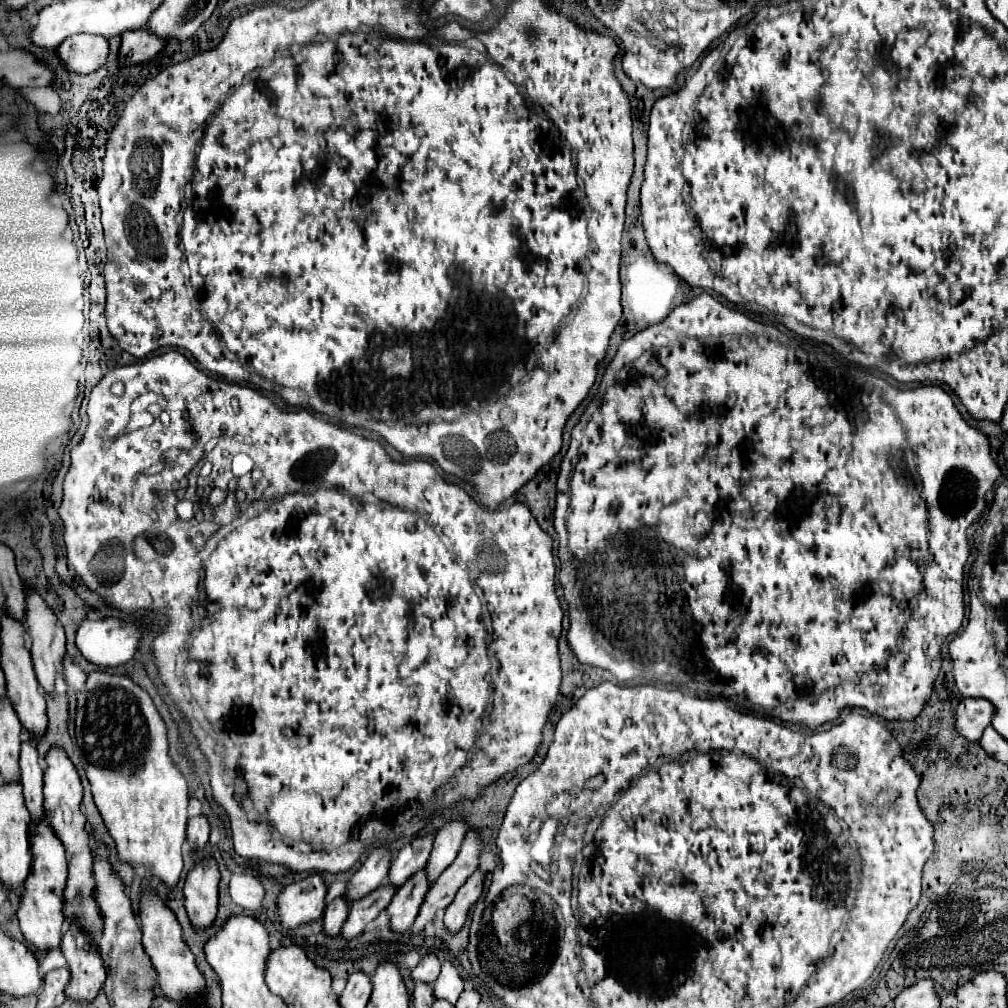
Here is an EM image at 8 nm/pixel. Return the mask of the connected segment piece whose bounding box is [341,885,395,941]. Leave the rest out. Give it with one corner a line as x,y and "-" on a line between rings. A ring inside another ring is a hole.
381,885
379,889
371,891
367,897
351,903
347,921
341,929
341,937
349,941
349,939
357,937
359,933
363,933
363,929
389,905
393,891
395,889
391,885

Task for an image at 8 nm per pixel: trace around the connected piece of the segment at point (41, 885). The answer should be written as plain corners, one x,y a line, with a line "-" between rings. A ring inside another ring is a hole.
45,819
35,829
35,839
31,841
33,863
25,885
25,895
17,909
17,919
25,939
39,951
57,949
61,945
61,925
63,925
63,889
67,881
67,859
61,841
55,837
53,829

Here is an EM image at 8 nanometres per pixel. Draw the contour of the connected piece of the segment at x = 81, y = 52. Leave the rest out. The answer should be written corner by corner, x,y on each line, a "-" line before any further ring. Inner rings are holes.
73,35
67,37
57,49
55,55
67,67
69,73
89,75
97,71
109,53
109,43
101,35

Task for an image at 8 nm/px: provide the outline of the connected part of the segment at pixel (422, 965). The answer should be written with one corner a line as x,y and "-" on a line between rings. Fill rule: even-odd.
429,953
429,955
425,955
425,957
419,961
419,965
411,971
411,977
413,977
415,983
433,985
435,979
437,979
437,975
439,975
439,971
441,971
439,959
437,959
433,953

